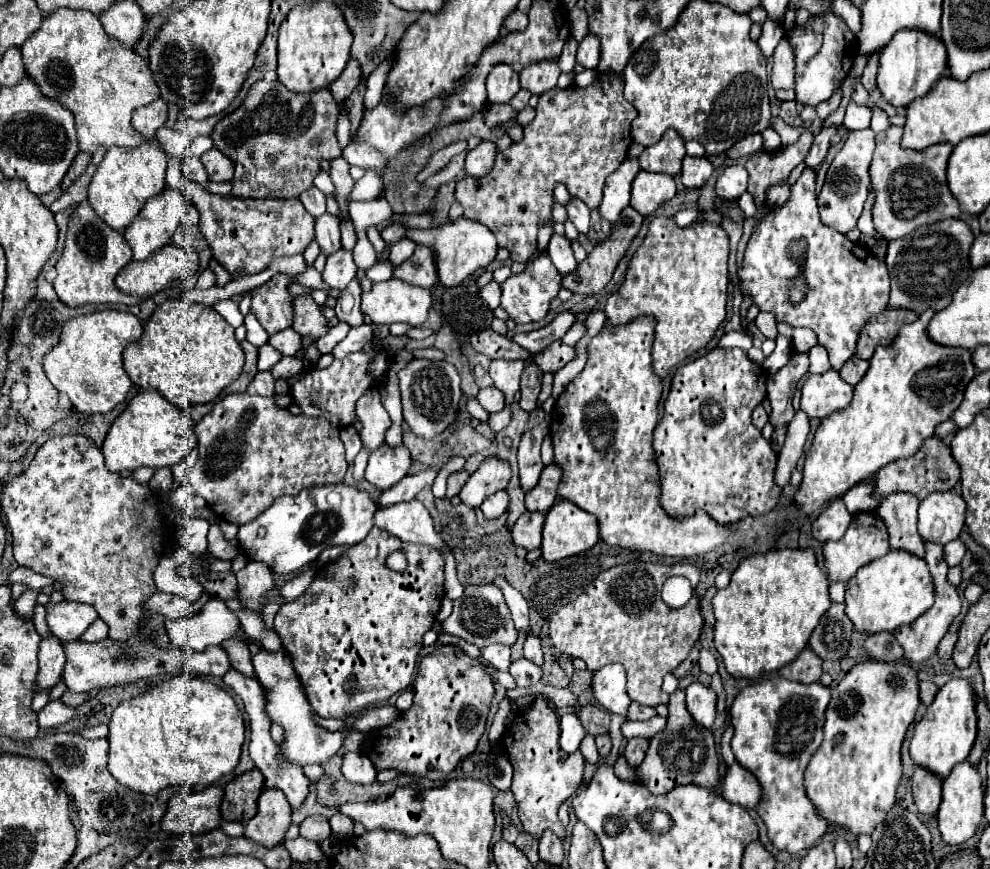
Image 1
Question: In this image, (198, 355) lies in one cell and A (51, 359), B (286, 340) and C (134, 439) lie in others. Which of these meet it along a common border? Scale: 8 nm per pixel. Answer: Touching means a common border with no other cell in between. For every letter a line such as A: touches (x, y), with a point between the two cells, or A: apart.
A: touches (123, 351)
B: apart
C: touches (166, 398)

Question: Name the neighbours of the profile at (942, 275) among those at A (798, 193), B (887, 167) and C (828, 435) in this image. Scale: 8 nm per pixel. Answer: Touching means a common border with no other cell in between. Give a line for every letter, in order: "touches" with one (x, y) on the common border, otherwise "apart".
A: touches (889, 280)
B: touches (923, 225)
C: touches (926, 310)

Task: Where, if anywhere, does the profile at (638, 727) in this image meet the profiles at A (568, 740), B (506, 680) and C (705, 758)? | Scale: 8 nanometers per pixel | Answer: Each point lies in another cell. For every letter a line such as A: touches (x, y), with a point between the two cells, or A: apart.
A: apart
B: apart
C: touches (660, 730)

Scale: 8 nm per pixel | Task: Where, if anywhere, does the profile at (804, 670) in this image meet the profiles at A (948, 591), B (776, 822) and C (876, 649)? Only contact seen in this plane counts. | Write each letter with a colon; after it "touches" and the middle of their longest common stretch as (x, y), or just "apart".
A: apart
B: touches (796, 680)
C: apart

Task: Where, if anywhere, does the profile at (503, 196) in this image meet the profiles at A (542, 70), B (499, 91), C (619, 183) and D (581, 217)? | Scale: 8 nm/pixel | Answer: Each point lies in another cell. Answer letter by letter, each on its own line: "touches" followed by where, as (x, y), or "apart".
A: touches (548, 90)
B: apart
C: touches (605, 181)
D: touches (583, 202)

